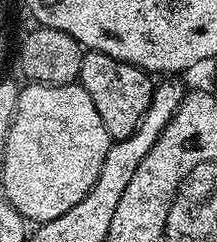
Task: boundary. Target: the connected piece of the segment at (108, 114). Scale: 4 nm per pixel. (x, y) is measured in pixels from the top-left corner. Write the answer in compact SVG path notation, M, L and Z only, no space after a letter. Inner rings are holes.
M90 50L83 53L78 83L93 98L93 106L97 106L97 114L101 114L101 122L105 122L112 141L129 138L137 130L141 118L145 118L145 110L149 110L155 89L152 77L136 64Z

